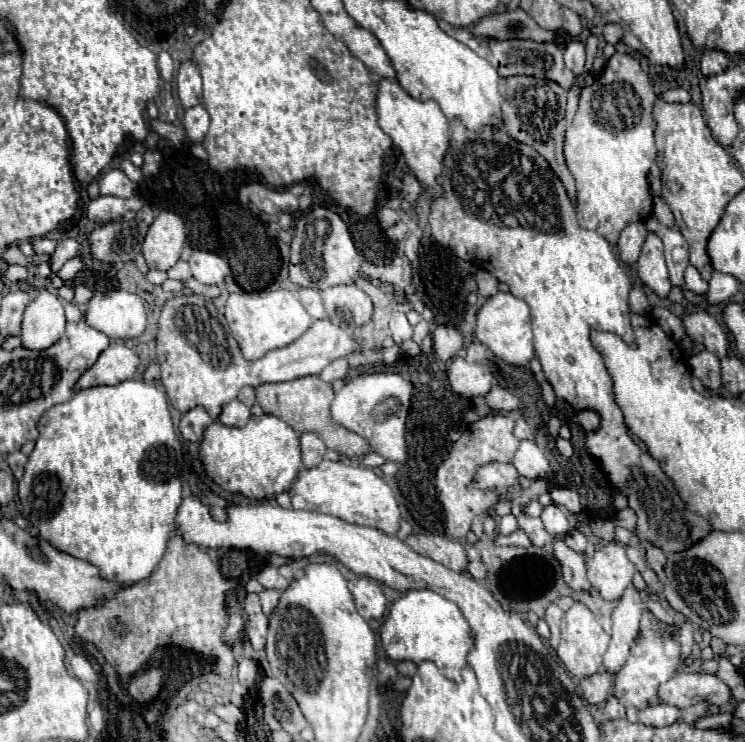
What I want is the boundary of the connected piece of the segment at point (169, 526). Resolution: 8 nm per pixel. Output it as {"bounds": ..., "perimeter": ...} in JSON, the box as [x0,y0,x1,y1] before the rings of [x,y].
{"bounds":[18,379,184,585],"perimeter":[[[128,379],[128,381],[122,381],[122,383],[112,385],[112,387],[102,385],[102,387],[82,389],[82,391],[76,391],[70,401],[54,405],[50,411],[46,411],[40,419],[38,429],[40,429],[40,437],[36,441],[32,455],[28,457],[24,477],[22,477],[22,481],[18,481],[18,497],[20,497],[20,503],[24,507],[28,521],[34,527],[38,527],[40,537],[44,537],[48,543],[52,543],[62,553],[68,553],[72,557],[78,557],[82,561],[96,565],[100,569],[100,577],[104,577],[108,581],[120,581],[122,585],[132,585],[132,583],[138,583],[142,579],[148,579],[154,573],[160,559],[164,557],[166,543],[168,543],[170,533],[174,529],[176,511],[178,511],[180,501],[182,501],[184,453],[182,453],[182,445],[174,433],[164,393],[154,383],[148,383],[144,379]]]}

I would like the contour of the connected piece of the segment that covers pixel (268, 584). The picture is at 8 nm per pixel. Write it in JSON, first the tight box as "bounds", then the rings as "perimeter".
{"bounds":[256,565,288,591],"perimeter":[[[266,565],[258,575],[256,575],[256,579],[266,587],[266,589],[278,589],[278,591],[284,591],[284,589],[288,589],[288,579],[284,579],[280,573],[278,573],[278,569],[276,567],[272,567],[272,565]]]}

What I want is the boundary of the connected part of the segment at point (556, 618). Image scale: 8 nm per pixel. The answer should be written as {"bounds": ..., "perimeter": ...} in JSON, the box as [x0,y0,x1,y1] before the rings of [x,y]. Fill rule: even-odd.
{"bounds":[544,603,564,649],"perimeter":[[[552,603],[548,609],[546,609],[546,615],[544,615],[544,619],[546,619],[546,623],[548,623],[548,627],[550,627],[550,645],[556,649],[558,647],[558,643],[560,643],[560,619],[562,619],[562,615],[564,615],[564,609],[558,605],[558,603]]]}

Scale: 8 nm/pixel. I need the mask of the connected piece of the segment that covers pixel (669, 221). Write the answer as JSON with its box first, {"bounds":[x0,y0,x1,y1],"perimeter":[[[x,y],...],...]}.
{"bounds":[654,197,676,227],"perimeter":[[[660,197],[654,199],[654,217],[656,217],[662,225],[666,225],[666,227],[676,227],[676,221],[674,221],[674,215],[672,215],[670,207],[668,207]]]}

